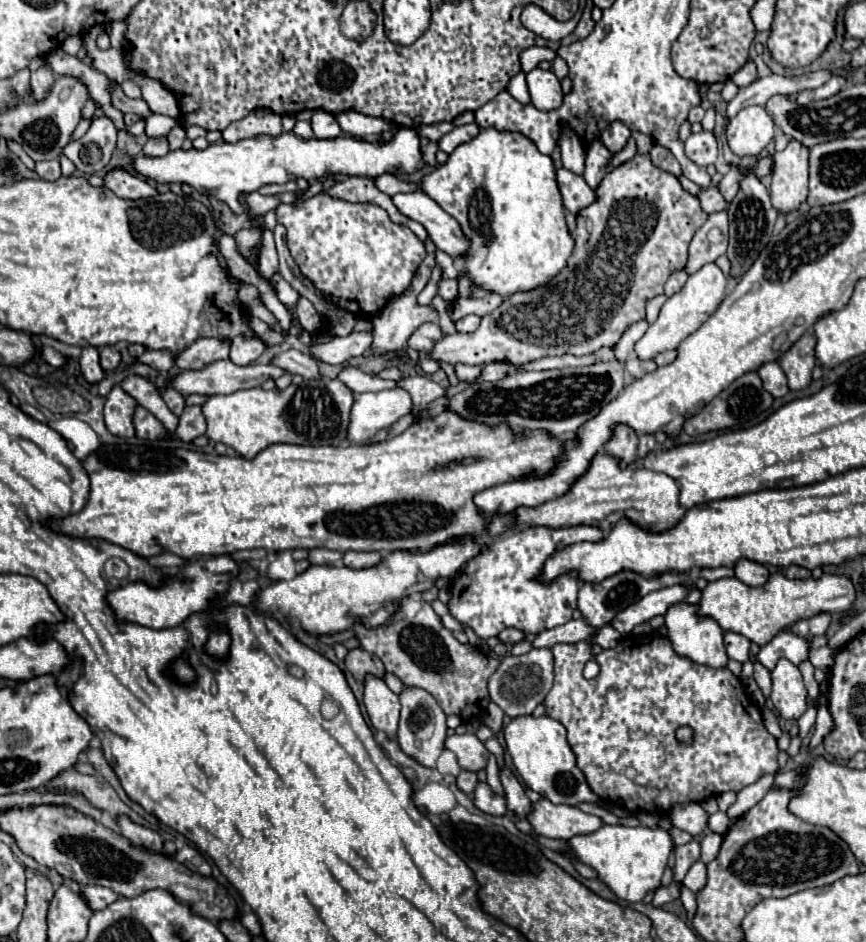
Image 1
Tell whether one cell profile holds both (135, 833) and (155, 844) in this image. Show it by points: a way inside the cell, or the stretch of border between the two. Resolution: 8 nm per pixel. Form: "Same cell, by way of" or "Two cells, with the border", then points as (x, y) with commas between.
Same cell, by way of (156, 839)

